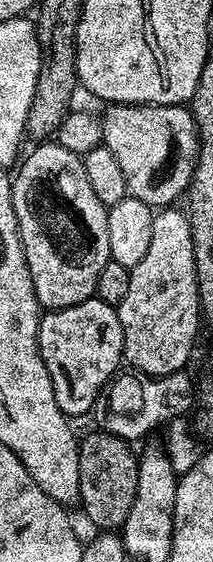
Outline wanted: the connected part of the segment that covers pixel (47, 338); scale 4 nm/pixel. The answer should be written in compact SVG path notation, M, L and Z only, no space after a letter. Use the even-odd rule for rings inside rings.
M94 297L58 311L46 310L41 316L37 340L47 373L51 373L59 409L70 417L87 414L97 398L102 398L123 363L123 329L116 307Z

